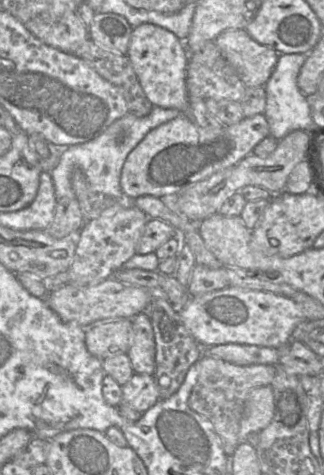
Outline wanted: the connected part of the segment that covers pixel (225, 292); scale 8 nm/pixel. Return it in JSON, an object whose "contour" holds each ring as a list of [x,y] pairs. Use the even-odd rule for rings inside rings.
{"contour":[[[230,285],[193,296],[179,313],[202,348],[228,343],[256,345],[280,350],[280,358],[292,357],[289,354],[290,337],[300,323],[307,321],[301,308],[288,297]]]}

